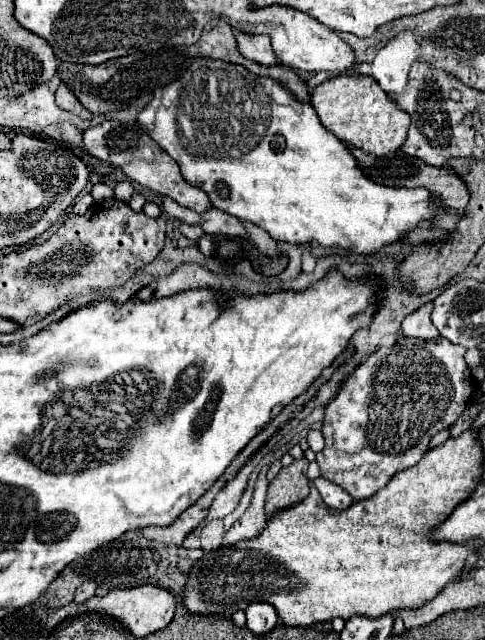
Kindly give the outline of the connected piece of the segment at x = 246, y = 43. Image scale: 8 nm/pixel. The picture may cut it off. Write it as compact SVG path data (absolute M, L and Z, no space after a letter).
M238 33L236 41L238 41L238 51L248 59L258 61L260 65L278 65L280 63L278 57L274 57L270 37L266 37L266 35L246 37L244 33Z

